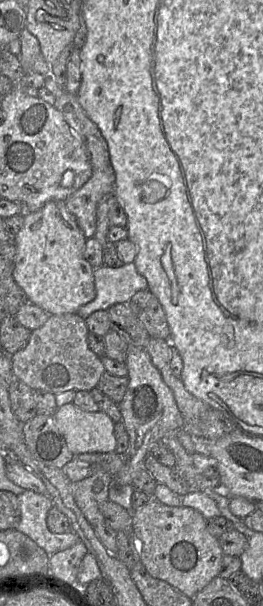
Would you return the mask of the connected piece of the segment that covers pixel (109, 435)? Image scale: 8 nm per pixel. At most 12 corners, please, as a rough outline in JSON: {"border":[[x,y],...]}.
{"border":[[67,403],[53,416],[73,455],[115,452],[106,413]]}

